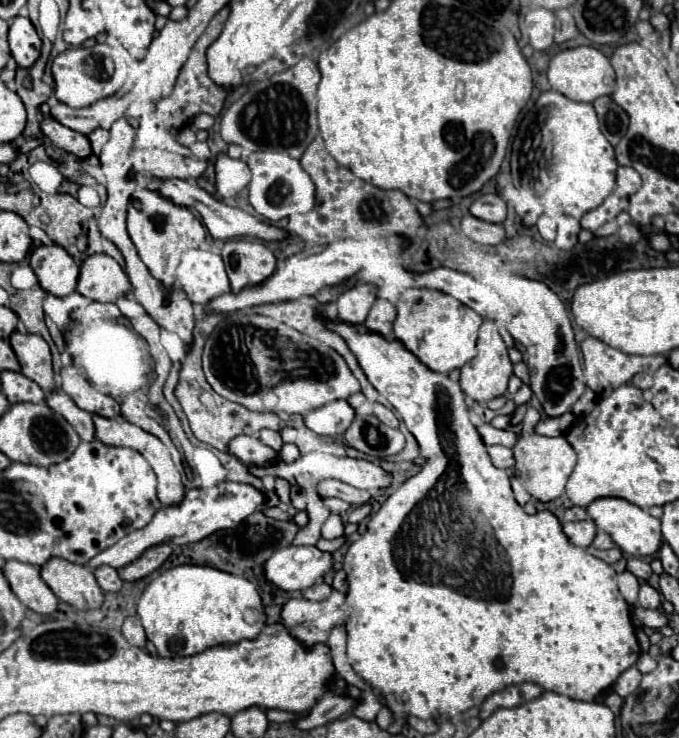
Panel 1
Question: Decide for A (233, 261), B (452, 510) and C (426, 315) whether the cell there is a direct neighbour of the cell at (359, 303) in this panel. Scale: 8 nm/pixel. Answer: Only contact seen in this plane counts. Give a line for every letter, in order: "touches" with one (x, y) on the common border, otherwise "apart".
A: apart
B: touches (348, 324)
C: apart

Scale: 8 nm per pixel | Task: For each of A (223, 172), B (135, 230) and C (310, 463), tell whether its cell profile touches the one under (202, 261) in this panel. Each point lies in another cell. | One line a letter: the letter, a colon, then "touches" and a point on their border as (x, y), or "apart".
A: apart
B: touches (178, 265)
C: apart

